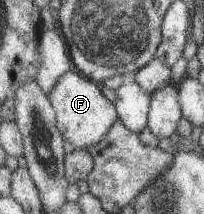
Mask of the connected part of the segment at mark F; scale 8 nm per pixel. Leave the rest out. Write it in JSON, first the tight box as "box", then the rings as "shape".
{"box":[49,66,119,149],"shape":[[[74,66],[62,75],[55,84],[54,90],[49,94],[57,110],[59,129],[65,139],[76,149],[87,149],[97,145],[119,119],[117,106],[102,94],[101,87],[102,84],[88,78]]]}

